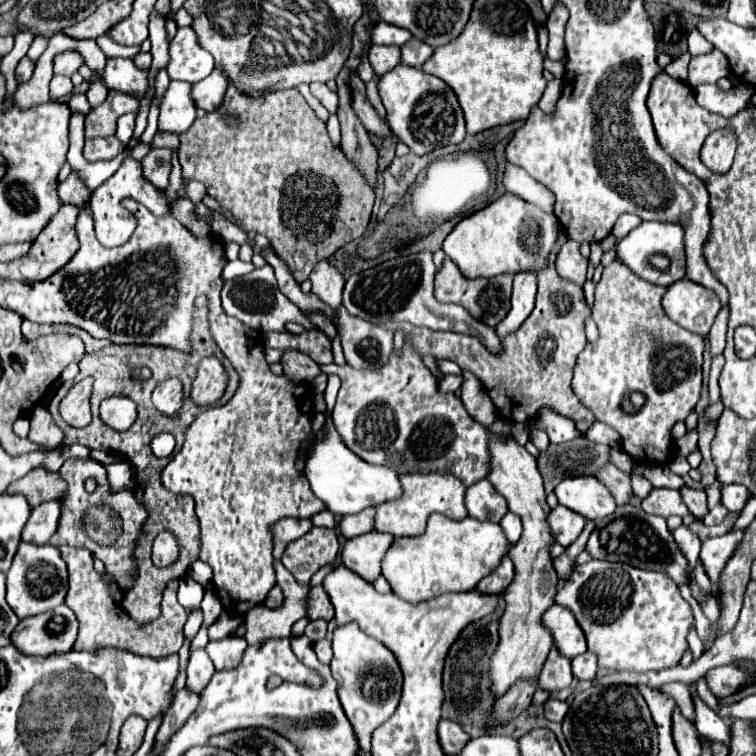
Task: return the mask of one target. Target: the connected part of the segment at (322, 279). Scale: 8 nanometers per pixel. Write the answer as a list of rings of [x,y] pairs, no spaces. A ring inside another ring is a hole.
[[[324,259],[318,261],[316,267],[312,269],[310,281],[312,293],[336,313],[340,309],[338,305],[342,305],[342,289],[344,289],[344,277],[340,275],[340,271]]]

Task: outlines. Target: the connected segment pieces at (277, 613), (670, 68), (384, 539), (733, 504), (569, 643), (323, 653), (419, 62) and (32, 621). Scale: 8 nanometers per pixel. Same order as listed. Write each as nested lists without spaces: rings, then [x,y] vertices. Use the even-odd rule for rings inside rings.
[[[274,559],[274,571],[276,574],[277,585],[285,590],[286,599],[280,607],[270,609],[266,605],[256,605],[250,609],[244,617],[246,621],[246,635],[244,639],[248,643],[254,643],[258,639],[266,637],[278,637],[278,635],[290,635],[290,627],[294,621],[304,617],[304,597],[310,589],[310,585],[298,585],[294,583],[290,571]]]
[[[684,53],[684,55],[680,55],[680,57],[676,57],[676,59],[672,59],[666,67],[664,67],[664,71],[670,75],[670,77],[674,77],[674,79],[680,79],[680,81],[686,81],[686,75],[688,75],[688,61],[690,61],[690,53]]]
[[[376,531],[348,539],[342,549],[342,563],[354,573],[358,573],[362,579],[372,583],[380,575],[380,561],[390,543],[390,535]]]
[[[724,485],[720,491],[720,503],[728,511],[742,511],[748,497],[750,497],[750,493],[744,485]]]
[[[552,605],[542,615],[542,625],[552,633],[554,647],[560,655],[574,659],[586,651],[586,639],[580,625],[574,621],[574,615],[560,605]]]
[[[320,639],[316,645],[314,645],[314,651],[318,655],[318,659],[322,663],[328,663],[332,659],[332,649],[330,649],[330,641],[328,639]]]
[[[412,37],[406,45],[400,47],[400,51],[402,51],[402,63],[404,65],[422,67],[430,59],[430,55],[432,55],[434,49],[430,45],[426,45],[426,43],[422,43],[422,41],[418,41],[418,39]]]
[[[60,605],[38,617],[28,617],[18,623],[12,633],[12,643],[26,655],[62,655],[70,653],[78,637],[78,619],[70,607]]]

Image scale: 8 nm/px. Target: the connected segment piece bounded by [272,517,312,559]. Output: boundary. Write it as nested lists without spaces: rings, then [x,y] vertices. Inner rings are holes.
[[[286,517],[272,525],[272,537],[274,537],[274,557],[280,559],[282,551],[286,545],[298,537],[302,537],[308,529],[312,527],[310,519],[296,519],[296,517]]]

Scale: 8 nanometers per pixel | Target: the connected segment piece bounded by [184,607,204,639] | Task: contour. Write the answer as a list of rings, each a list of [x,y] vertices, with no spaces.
[[[198,607],[198,609],[194,609],[194,613],[188,615],[188,621],[186,621],[186,627],[184,627],[184,635],[192,639],[192,637],[198,633],[202,621],[204,621],[204,619],[202,619],[202,609]]]

